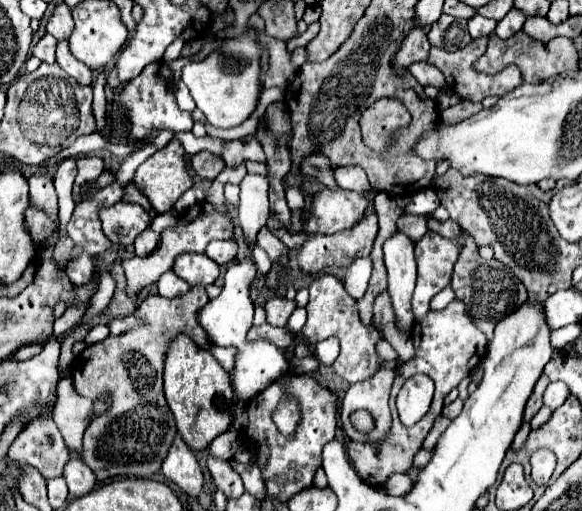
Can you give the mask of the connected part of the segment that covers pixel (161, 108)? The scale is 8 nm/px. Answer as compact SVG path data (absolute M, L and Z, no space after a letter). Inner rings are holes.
M158 63L148 65L146 71L142 71L136 79L132 79L120 93L122 109L130 117L130 141L146 139L148 135L152 135L152 131L160 131L160 129L170 129L174 133L192 131L192 125L194 125L192 115L178 109L176 99L172 95L172 87L170 87L170 83L166 83L158 77L158 69L160 69Z

